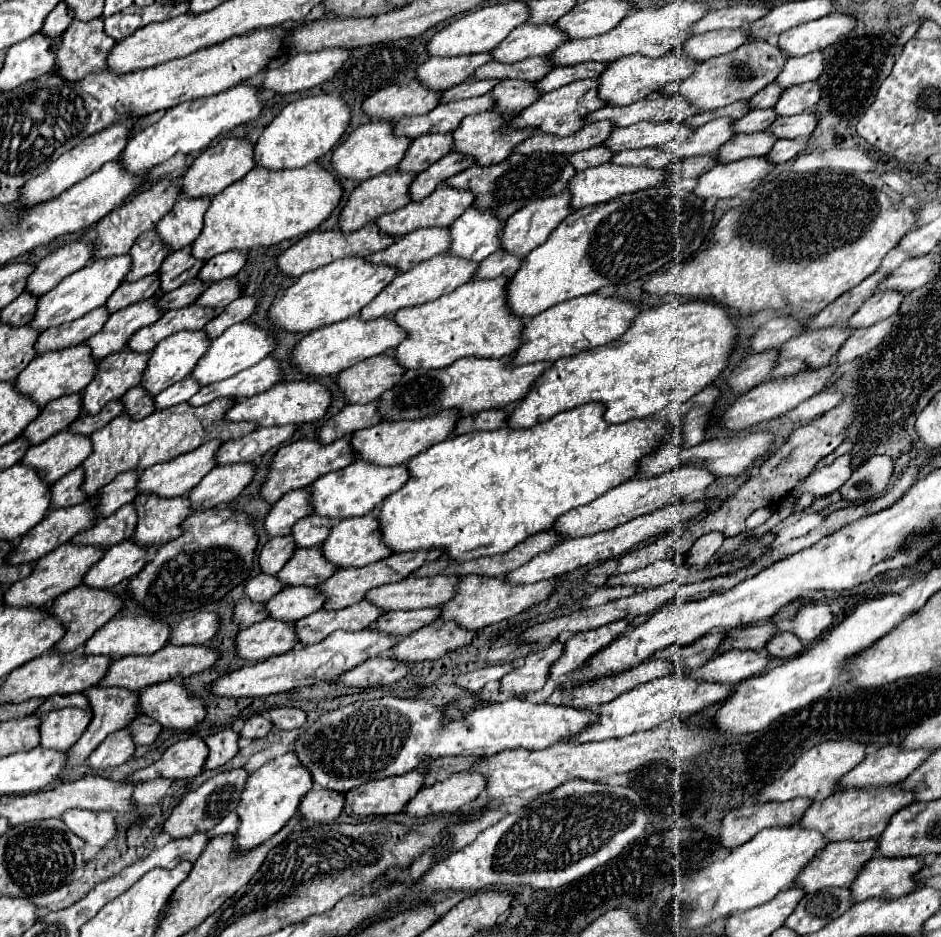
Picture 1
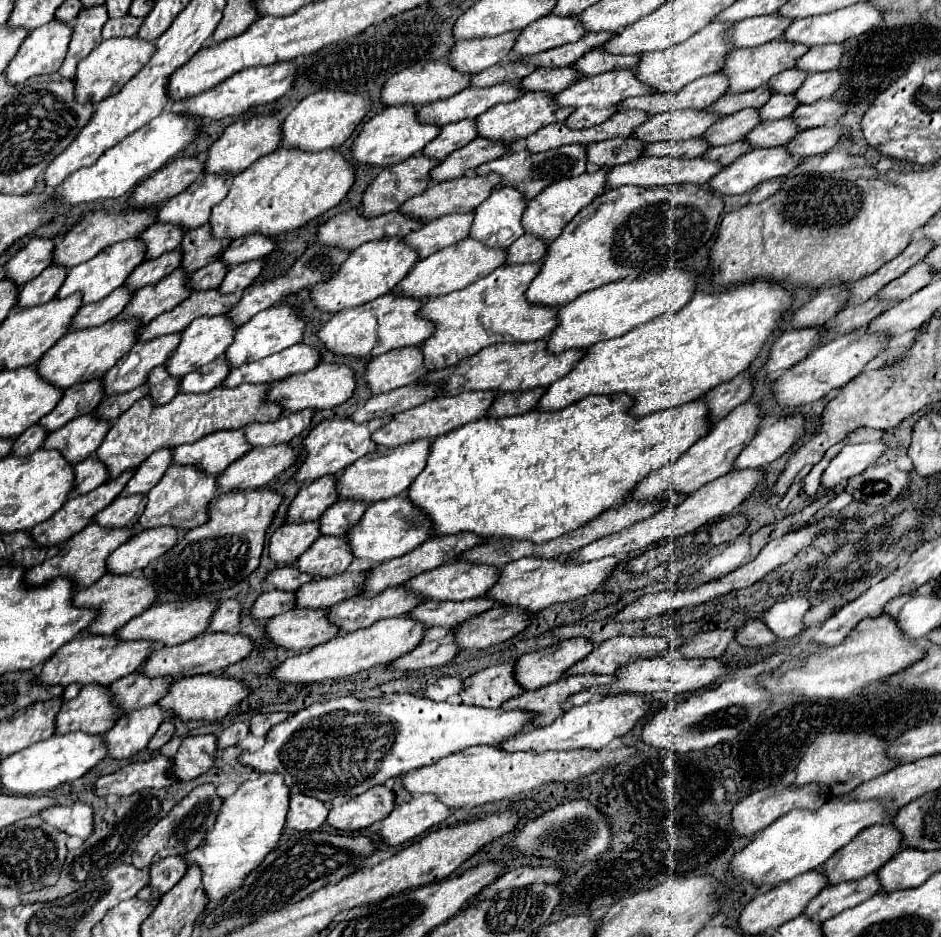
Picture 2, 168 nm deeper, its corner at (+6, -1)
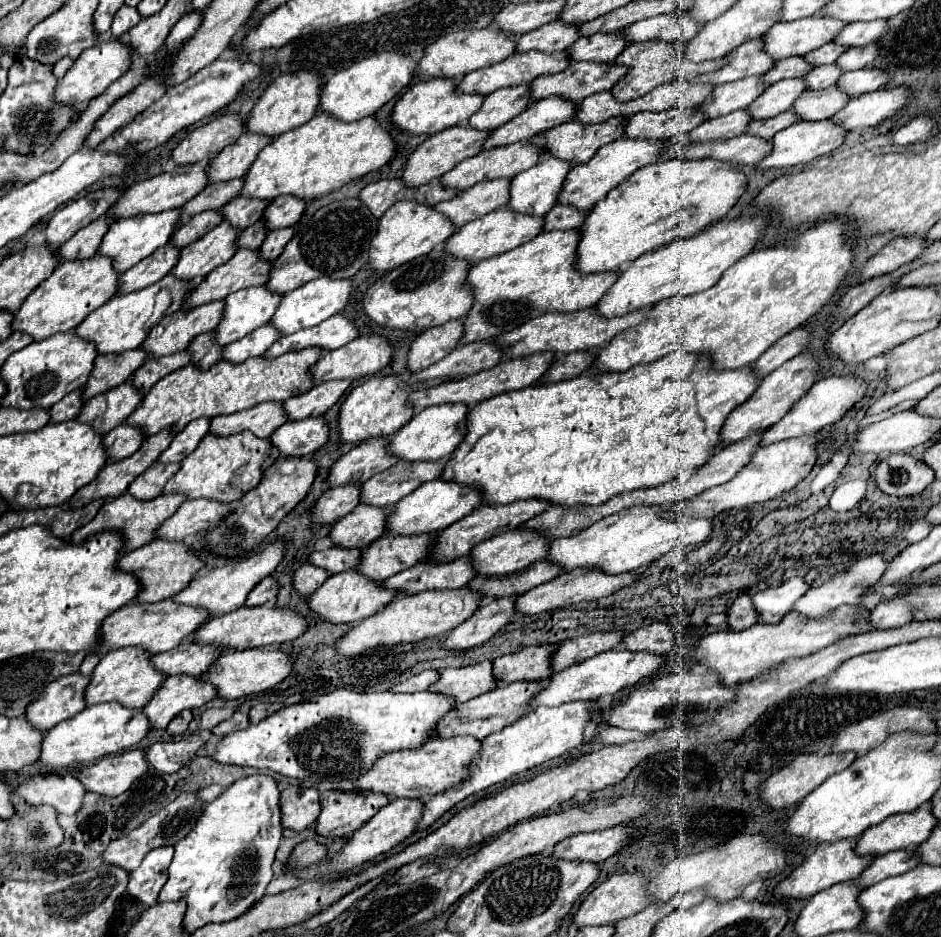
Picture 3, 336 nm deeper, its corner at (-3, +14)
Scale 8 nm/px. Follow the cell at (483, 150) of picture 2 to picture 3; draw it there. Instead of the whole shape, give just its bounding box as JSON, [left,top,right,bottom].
[484,97,574,149]

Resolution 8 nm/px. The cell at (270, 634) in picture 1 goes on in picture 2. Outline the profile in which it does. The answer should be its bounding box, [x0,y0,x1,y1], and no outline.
[265,608,337,650]

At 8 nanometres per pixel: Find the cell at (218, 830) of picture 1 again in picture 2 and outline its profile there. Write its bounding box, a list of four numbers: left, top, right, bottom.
[137,856,189,900]

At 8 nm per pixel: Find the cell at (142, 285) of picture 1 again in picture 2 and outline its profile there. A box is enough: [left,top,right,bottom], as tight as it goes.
[125,250,181,292]

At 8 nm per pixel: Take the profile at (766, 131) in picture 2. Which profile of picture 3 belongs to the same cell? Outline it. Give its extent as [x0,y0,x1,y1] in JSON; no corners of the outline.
[794,87,850,121]

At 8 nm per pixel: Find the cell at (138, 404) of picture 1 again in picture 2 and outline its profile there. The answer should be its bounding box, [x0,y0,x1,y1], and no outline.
[145,366,179,406]

